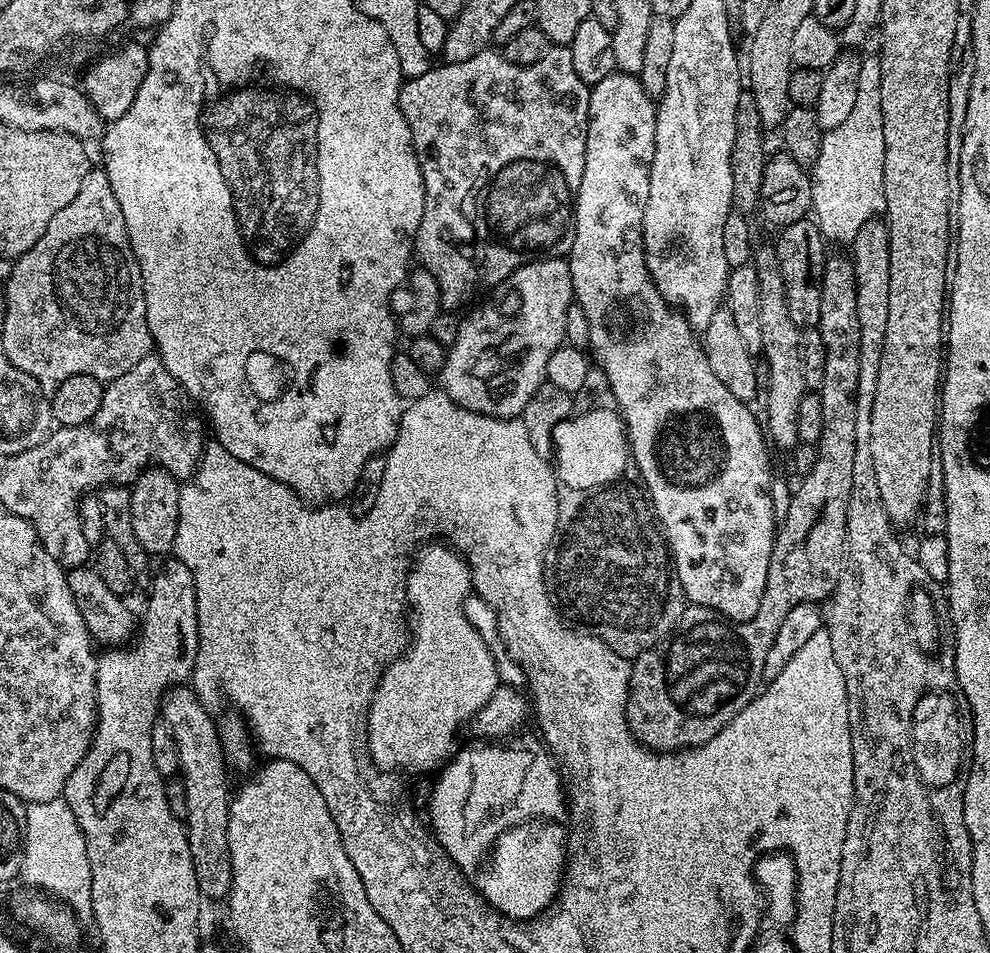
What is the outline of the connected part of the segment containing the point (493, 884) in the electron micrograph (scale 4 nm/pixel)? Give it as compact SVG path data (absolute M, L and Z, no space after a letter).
M533 820L508 829L497 838L476 876L476 888L507 919L529 920L556 899L568 854L567 831L550 820Z

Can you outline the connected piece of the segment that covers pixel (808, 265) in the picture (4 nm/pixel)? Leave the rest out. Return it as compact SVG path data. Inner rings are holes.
M805 218L779 229L780 237L774 240L774 247L780 259L782 282L786 282L786 310L794 318L797 328L815 328L820 323L822 310L822 290L820 279L824 273L826 241L820 233L815 219Z

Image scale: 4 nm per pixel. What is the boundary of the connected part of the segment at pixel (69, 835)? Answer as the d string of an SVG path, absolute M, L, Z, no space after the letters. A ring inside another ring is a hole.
M51 800L28 804L26 807L26 834L24 835L24 857L20 867L19 879L29 884L29 889L39 890L68 905L77 921L92 920L92 863L86 850L86 838L78 826L78 818L74 818L74 810L65 800Z

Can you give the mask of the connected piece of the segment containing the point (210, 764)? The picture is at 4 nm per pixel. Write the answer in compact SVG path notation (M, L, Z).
M177 686L168 689L160 699L159 719L166 721L174 734L174 742L178 742L178 762L180 763L179 779L186 786L186 810L188 818L186 831L190 842L190 858L194 862L194 878L198 878L198 890L205 901L227 901L232 889L232 859L230 858L230 842L228 827L230 826L230 806L233 793L228 792L228 776L230 769L224 758L220 730L217 721L208 714L209 709L196 696L190 686Z

